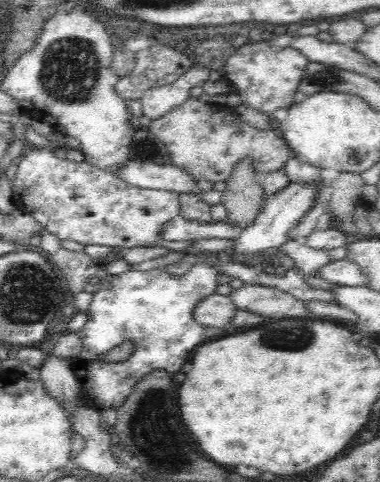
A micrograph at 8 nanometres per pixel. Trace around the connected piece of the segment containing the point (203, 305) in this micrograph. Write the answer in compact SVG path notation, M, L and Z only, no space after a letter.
M214 292L196 304L192 318L198 321L198 324L220 333L224 326L228 326L228 322L236 312L237 309L228 295Z

